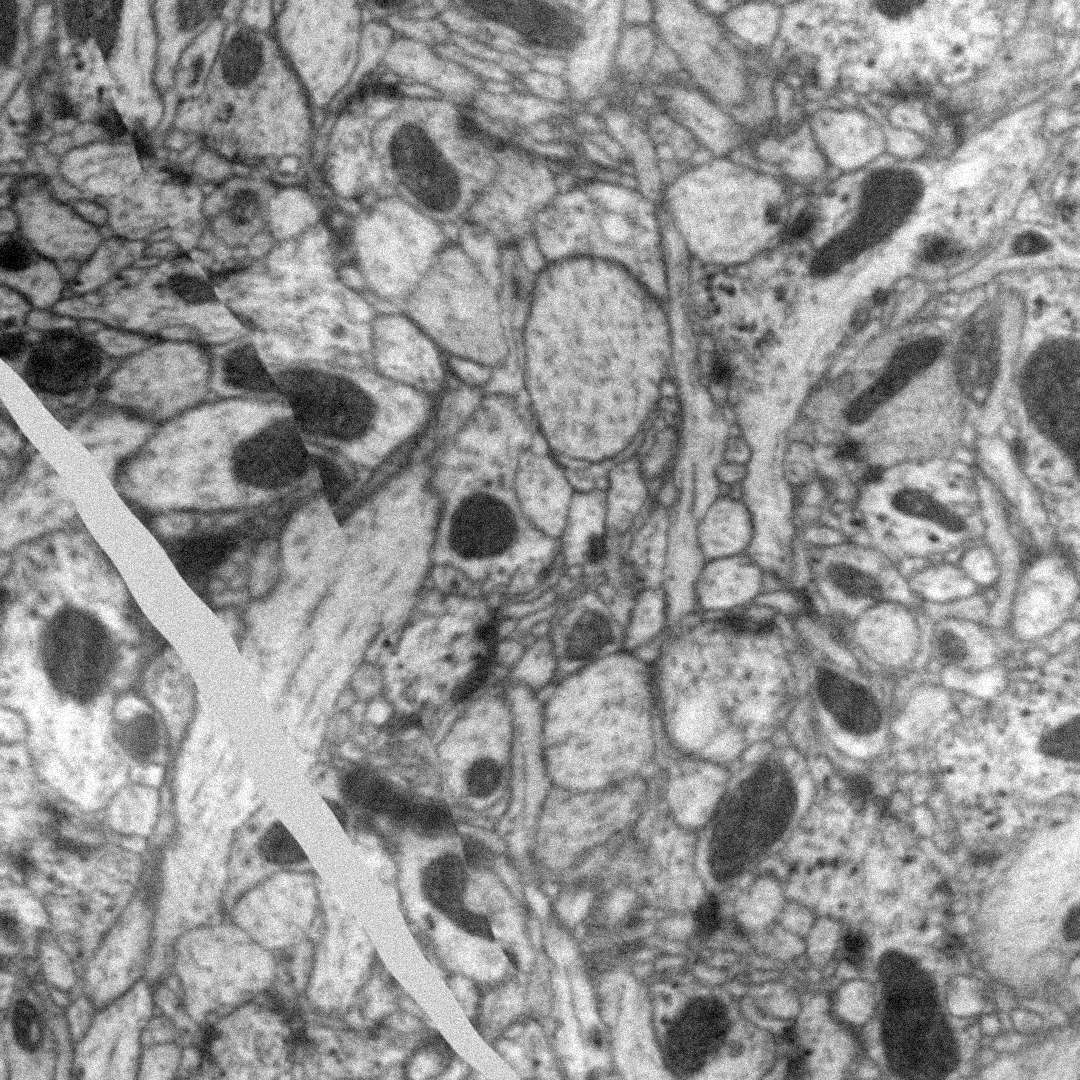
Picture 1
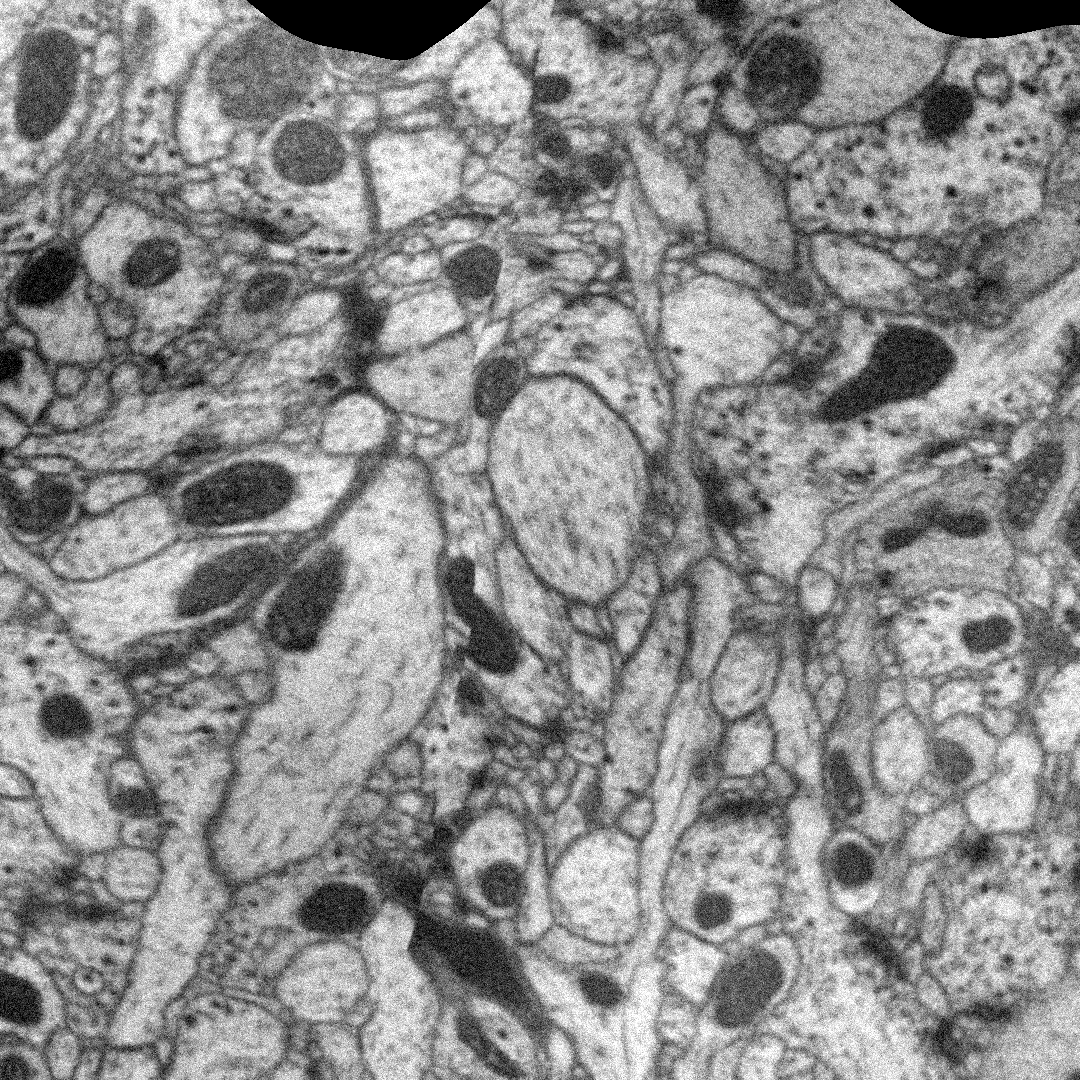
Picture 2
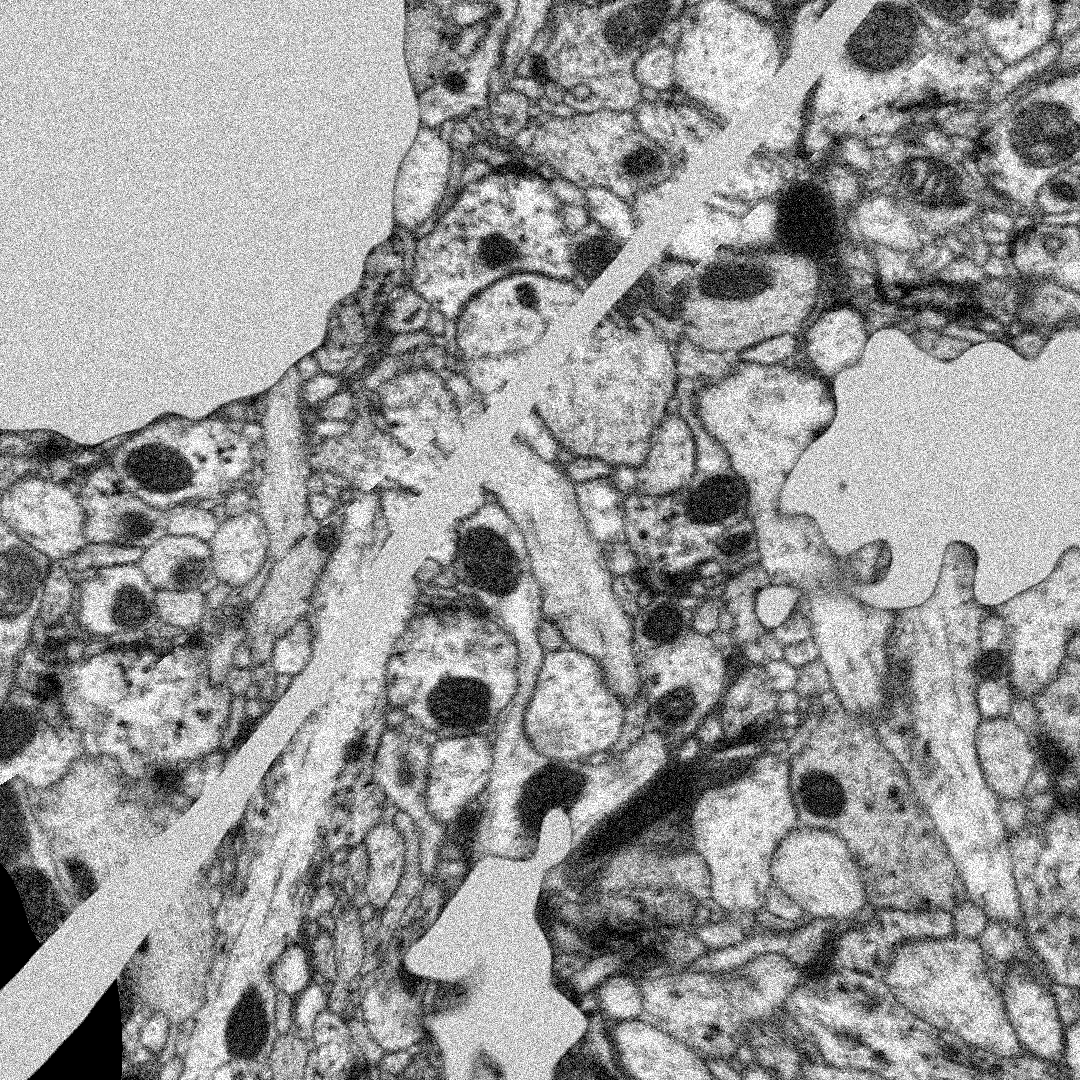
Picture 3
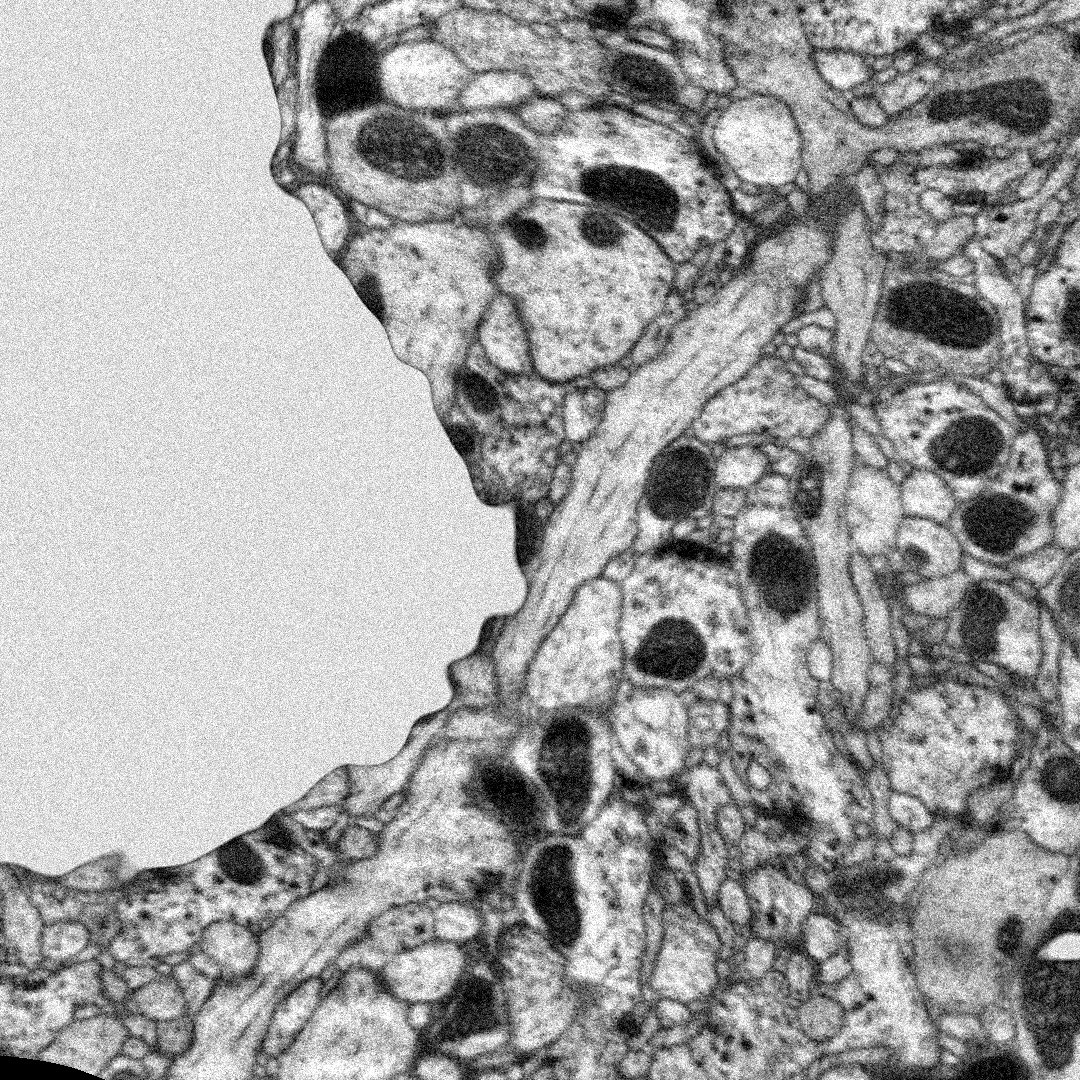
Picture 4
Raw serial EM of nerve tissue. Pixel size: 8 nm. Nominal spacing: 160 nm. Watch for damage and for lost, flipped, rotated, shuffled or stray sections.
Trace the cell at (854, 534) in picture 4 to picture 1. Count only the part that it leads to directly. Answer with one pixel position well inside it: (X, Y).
(888, 636)

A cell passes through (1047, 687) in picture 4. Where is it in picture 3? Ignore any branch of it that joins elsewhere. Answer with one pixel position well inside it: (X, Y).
(58, 586)

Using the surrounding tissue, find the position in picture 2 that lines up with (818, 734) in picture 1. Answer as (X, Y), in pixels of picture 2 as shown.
(812, 902)

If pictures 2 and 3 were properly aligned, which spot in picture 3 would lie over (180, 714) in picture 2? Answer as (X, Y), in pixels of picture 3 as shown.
(951, 576)

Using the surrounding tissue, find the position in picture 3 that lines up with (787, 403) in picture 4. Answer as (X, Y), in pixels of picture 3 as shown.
(335, 450)

